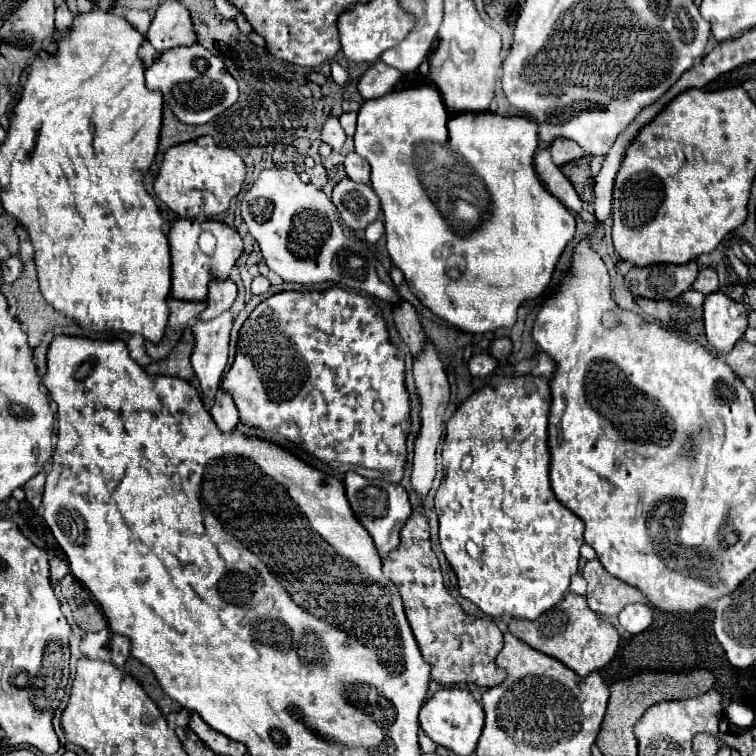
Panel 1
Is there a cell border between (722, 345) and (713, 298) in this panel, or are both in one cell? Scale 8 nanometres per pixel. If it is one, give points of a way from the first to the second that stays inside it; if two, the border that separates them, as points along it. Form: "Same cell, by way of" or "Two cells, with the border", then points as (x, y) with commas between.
Same cell, by way of (723, 335), (722, 315)

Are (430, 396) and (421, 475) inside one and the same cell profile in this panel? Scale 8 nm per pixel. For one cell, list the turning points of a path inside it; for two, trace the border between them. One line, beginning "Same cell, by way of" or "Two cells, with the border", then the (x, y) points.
Same cell, by way of (426, 436)

